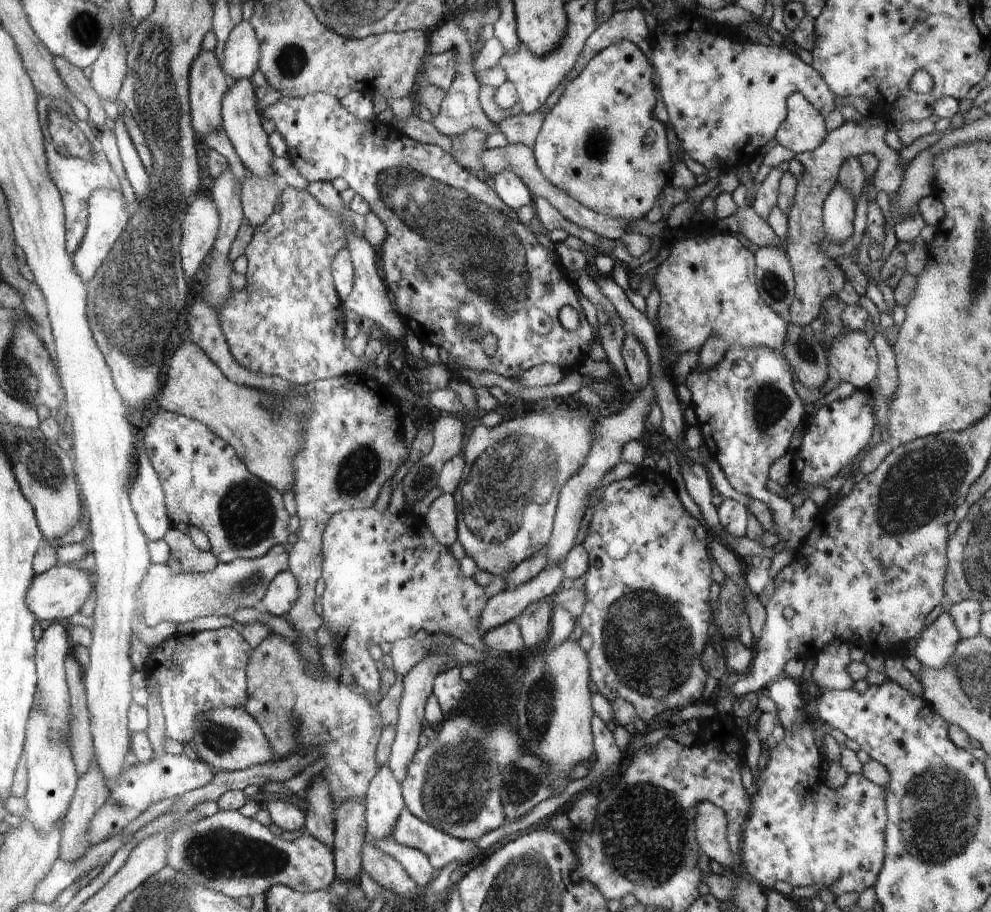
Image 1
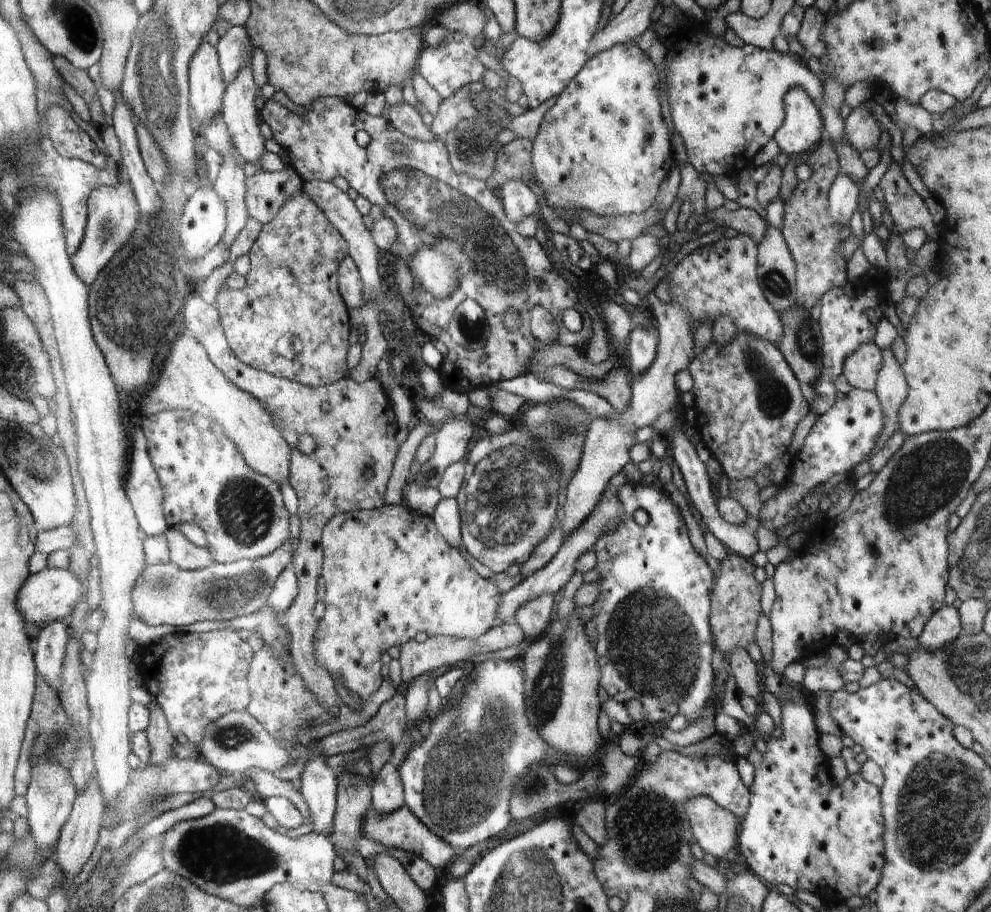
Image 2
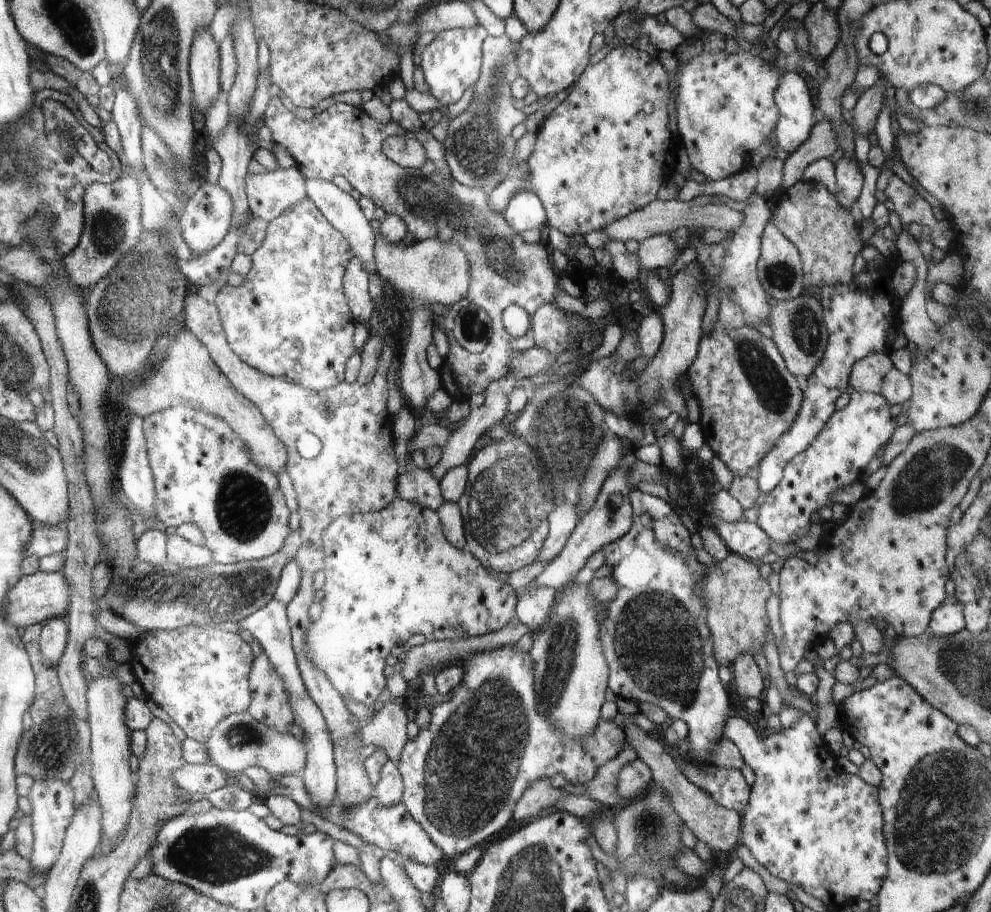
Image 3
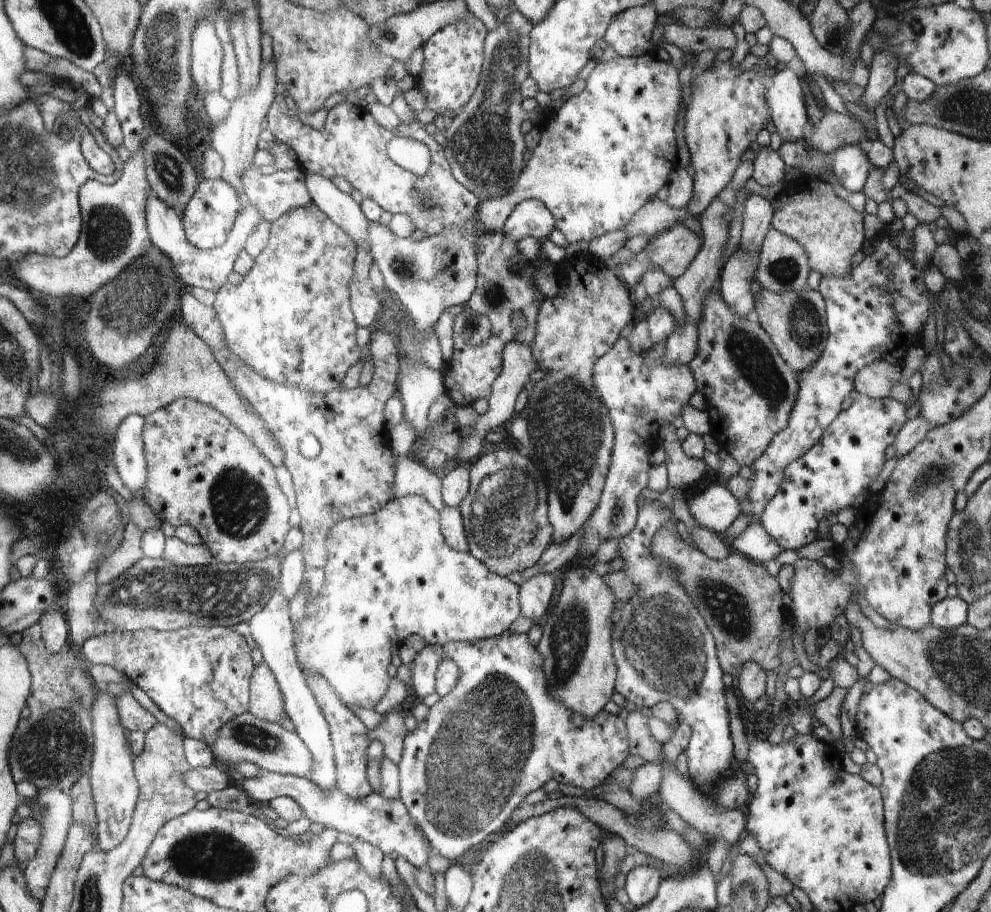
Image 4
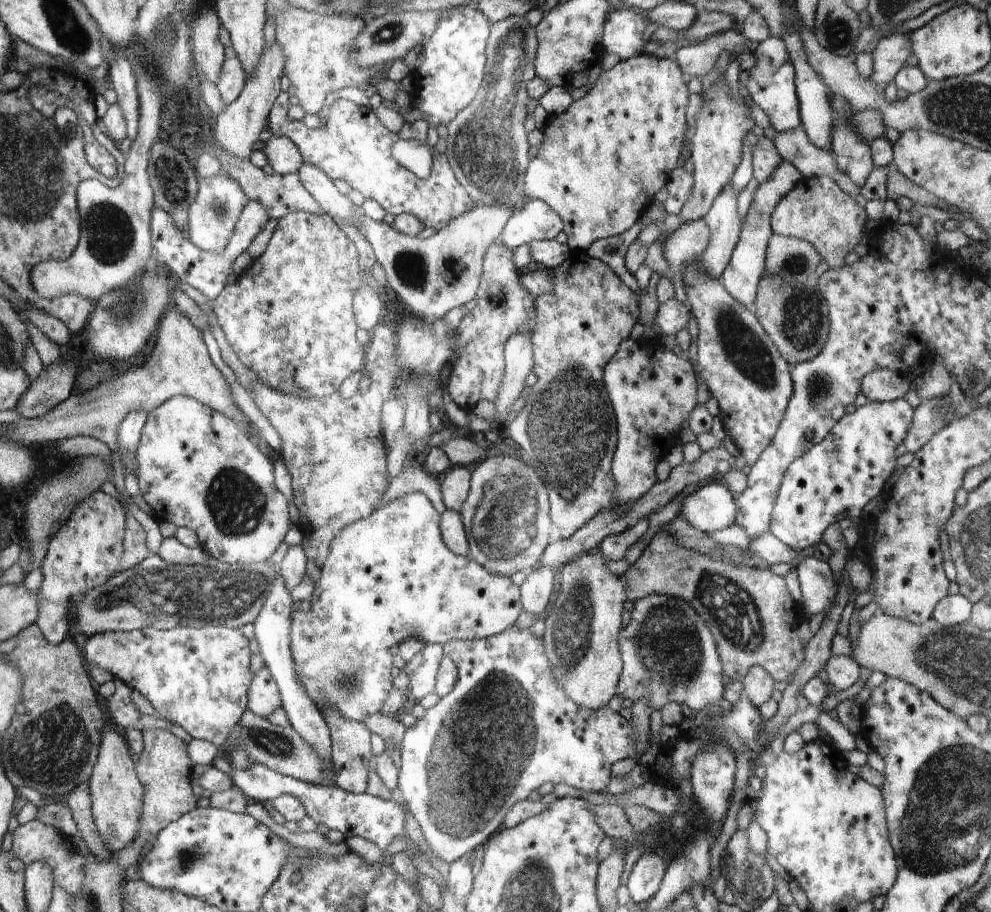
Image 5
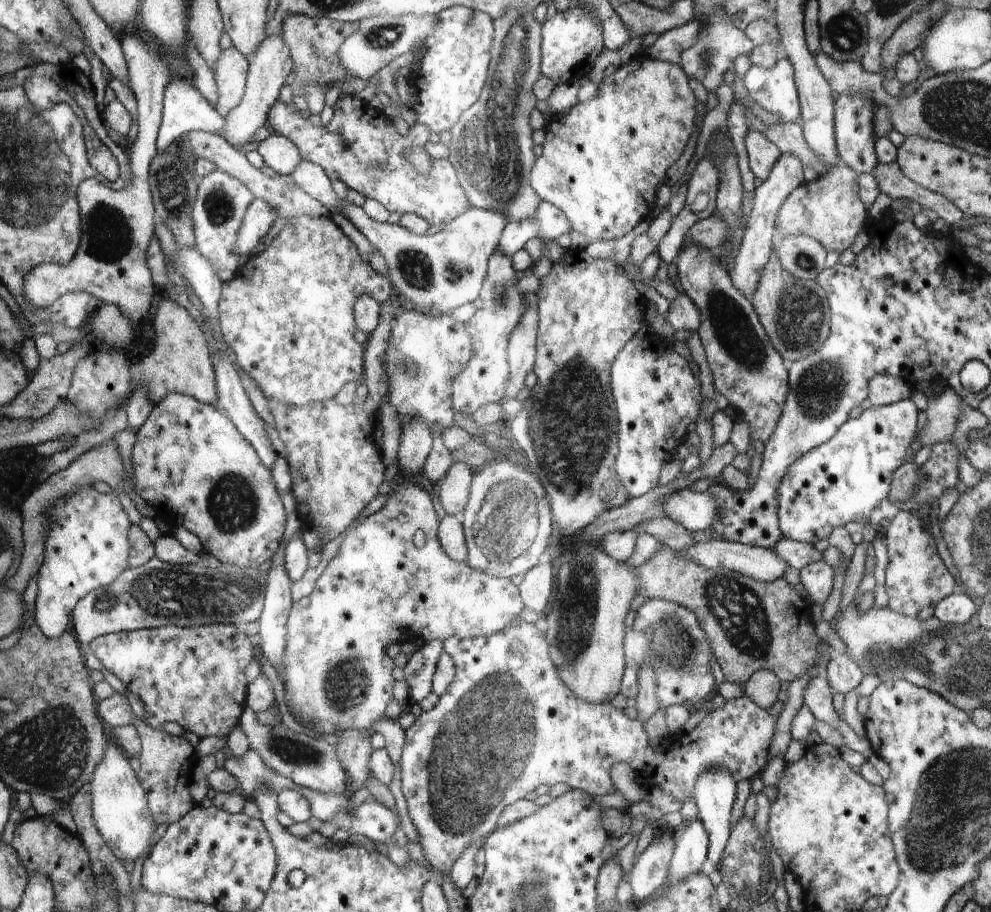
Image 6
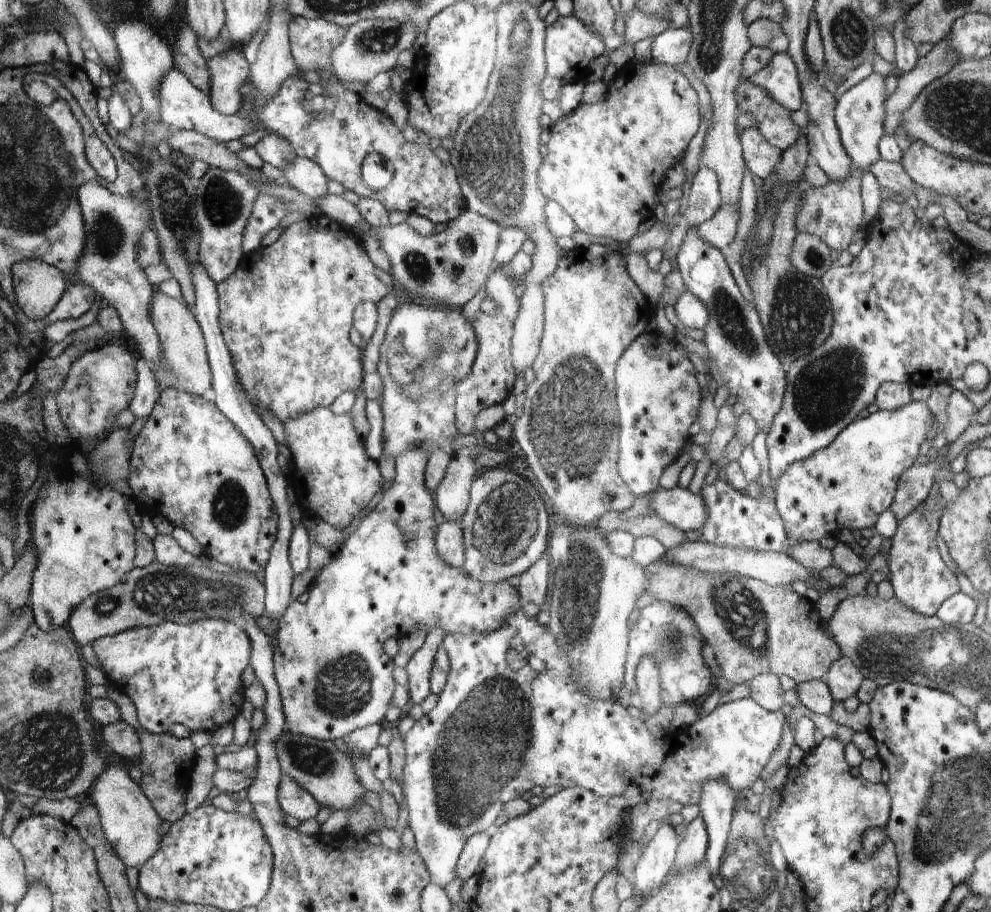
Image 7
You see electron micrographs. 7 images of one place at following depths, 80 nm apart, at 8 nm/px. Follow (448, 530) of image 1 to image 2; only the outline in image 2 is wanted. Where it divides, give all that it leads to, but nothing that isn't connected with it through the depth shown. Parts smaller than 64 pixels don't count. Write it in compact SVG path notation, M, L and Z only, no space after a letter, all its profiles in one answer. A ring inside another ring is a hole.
M454 497L440 499L432 516L441 535L457 549L462 546L461 535L461 499Z

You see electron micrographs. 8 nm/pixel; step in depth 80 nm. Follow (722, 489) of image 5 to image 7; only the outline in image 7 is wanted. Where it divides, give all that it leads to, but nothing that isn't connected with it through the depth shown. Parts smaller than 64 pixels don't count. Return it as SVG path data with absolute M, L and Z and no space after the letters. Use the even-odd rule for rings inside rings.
M658 486L642 498L646 501L648 514L683 533L698 531L707 517L706 505L700 494L694 495L678 486L672 489Z

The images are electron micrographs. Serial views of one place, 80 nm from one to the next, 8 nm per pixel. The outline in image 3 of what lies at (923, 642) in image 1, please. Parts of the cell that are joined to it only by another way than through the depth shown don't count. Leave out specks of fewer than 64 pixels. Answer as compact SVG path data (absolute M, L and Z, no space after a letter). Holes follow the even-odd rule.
M957 600L952 604L942 603L935 608L931 614L927 632L930 632L930 637L943 637L962 630L964 627L963 604Z

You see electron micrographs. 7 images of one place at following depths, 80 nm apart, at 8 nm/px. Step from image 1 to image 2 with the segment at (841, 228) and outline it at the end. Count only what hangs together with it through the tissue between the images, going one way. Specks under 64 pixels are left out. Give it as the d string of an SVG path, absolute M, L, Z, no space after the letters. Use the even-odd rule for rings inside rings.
M840 173L829 190L829 213L839 225L848 225L852 214L858 209L861 184Z

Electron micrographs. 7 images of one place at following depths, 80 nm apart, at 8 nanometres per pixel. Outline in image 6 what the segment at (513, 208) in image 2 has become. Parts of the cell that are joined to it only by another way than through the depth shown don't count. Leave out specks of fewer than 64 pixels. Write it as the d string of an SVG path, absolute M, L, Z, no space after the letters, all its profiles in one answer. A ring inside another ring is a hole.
M541 201L532 218L507 222L497 250L512 259L530 240L540 238L544 241L557 241L570 231L566 216L556 206Z

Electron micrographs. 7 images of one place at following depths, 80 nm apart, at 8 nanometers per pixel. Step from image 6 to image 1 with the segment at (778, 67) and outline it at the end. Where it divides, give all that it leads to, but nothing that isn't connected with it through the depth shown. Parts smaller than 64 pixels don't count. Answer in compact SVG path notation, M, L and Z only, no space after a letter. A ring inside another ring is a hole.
M800 92L787 98L787 117L776 131L778 144L796 154L812 152L827 135L824 119Z

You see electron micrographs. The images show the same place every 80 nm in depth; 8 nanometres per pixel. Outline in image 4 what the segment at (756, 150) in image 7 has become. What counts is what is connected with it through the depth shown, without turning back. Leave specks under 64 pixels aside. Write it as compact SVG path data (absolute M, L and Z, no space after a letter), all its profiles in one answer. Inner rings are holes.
M766 145L760 147L760 150L755 154L752 177L760 186L772 187L781 182L786 169L787 166L779 151Z

